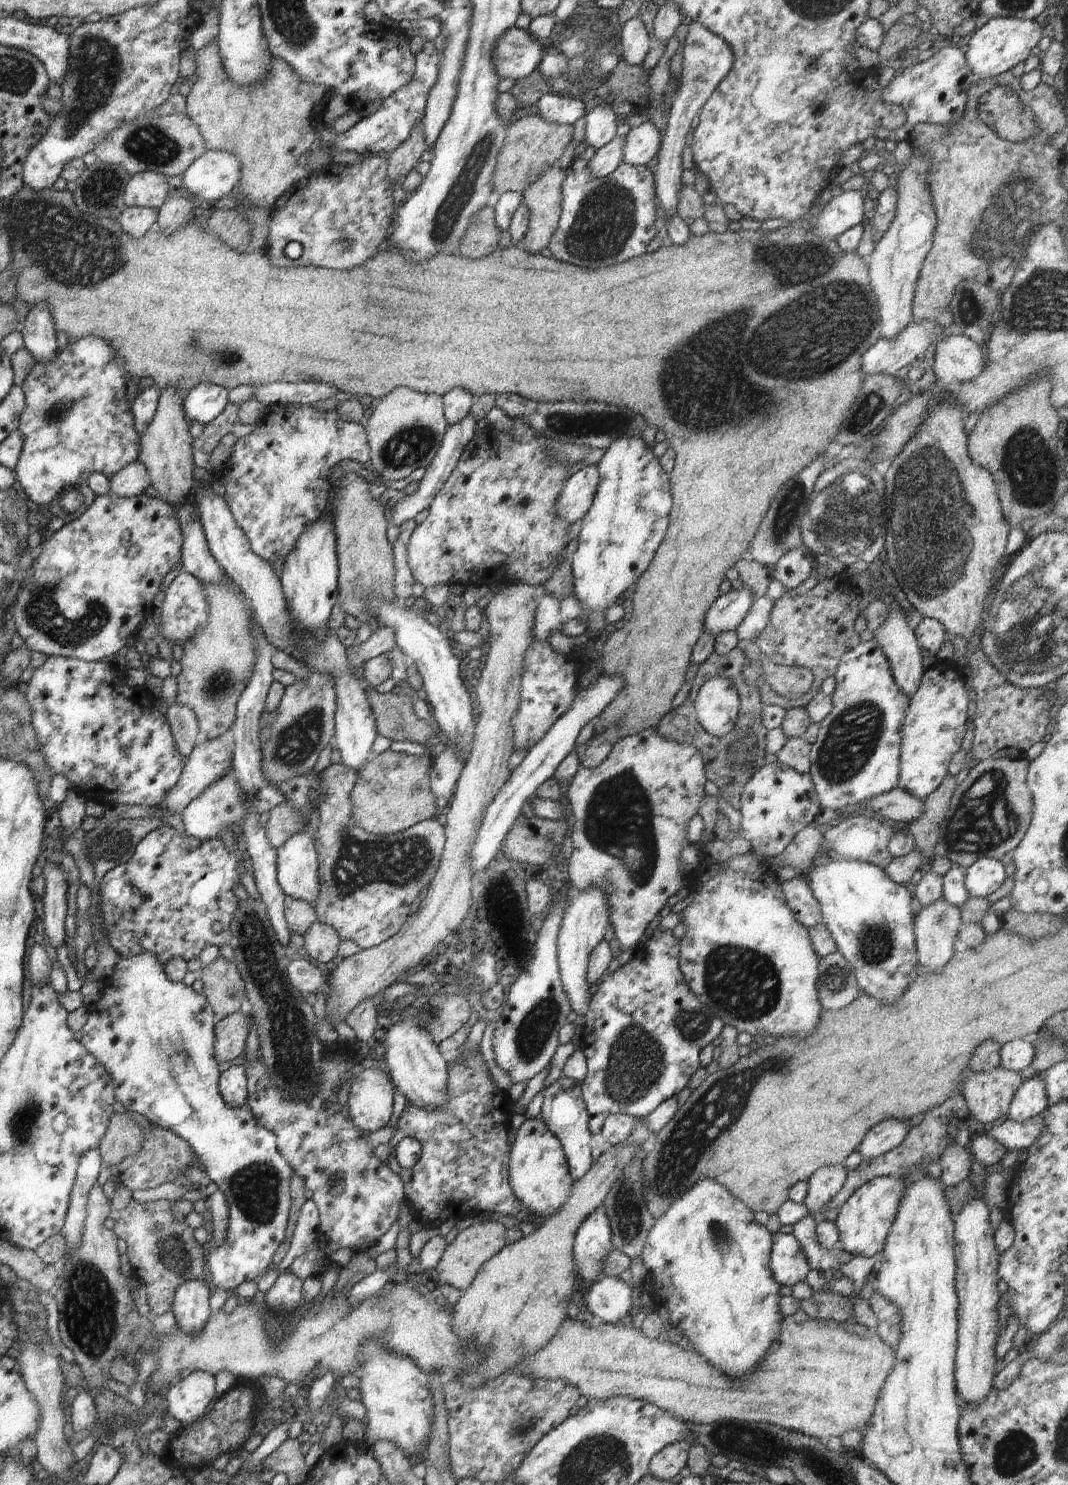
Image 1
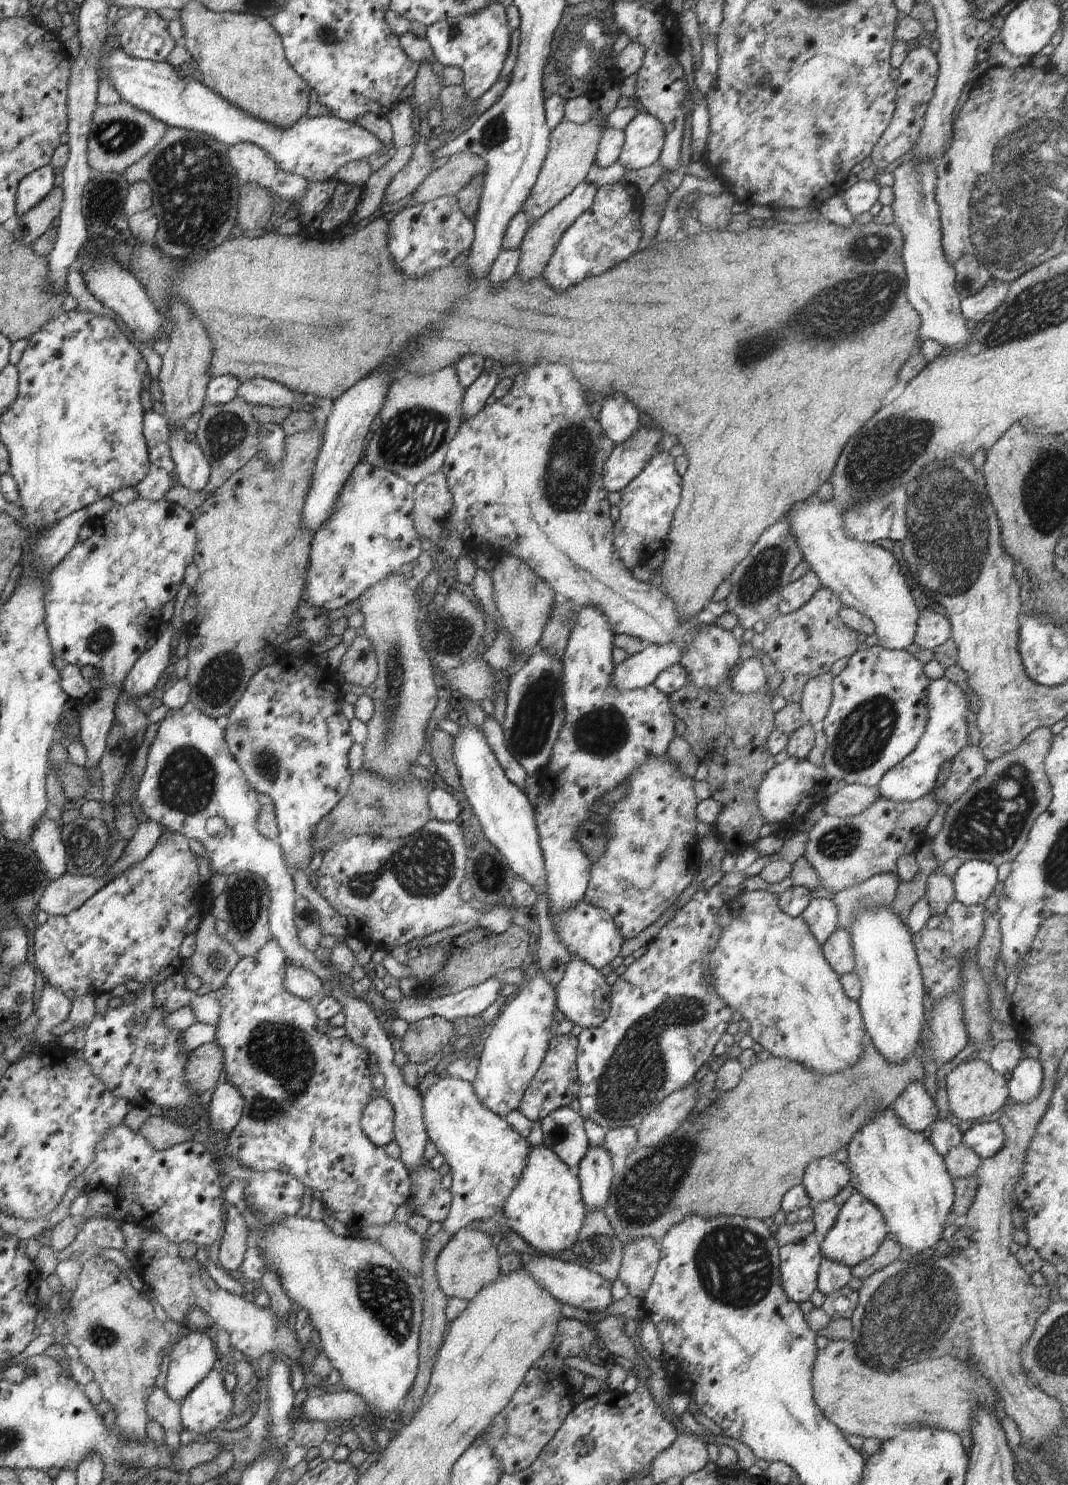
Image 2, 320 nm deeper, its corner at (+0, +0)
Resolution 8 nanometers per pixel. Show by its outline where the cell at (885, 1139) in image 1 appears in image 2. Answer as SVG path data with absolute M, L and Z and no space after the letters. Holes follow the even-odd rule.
M912 1082L898 1096L892 1110L896 1118L904 1124L904 1128L916 1133L923 1133L930 1127L939 1111L935 1100L928 1094L925 1086L918 1082Z

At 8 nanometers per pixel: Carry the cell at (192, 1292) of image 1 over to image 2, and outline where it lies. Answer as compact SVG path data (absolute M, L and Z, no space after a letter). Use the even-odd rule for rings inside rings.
M190 1327L170 1354L165 1390L174 1402L180 1403L188 1396L188 1392L212 1371L219 1357L215 1342L206 1333L207 1330Z

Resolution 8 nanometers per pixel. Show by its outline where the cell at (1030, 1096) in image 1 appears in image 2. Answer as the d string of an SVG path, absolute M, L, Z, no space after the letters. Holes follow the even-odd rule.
M1024 1057L1012 1070L1012 1078L1008 1082L1010 1102L1030 1104L1042 1092L1044 1086L1044 1070L1038 1059Z

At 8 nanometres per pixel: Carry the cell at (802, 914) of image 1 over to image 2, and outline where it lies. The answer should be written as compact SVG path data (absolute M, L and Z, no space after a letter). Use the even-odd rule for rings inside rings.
M812 898L802 914L802 920L820 945L839 928L838 910L835 902L828 898Z

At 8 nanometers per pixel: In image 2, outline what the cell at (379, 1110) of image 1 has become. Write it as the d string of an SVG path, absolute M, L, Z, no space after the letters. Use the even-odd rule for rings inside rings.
M378 1097L364 1108L360 1128L375 1146L386 1147L394 1141L394 1116L392 1104Z

